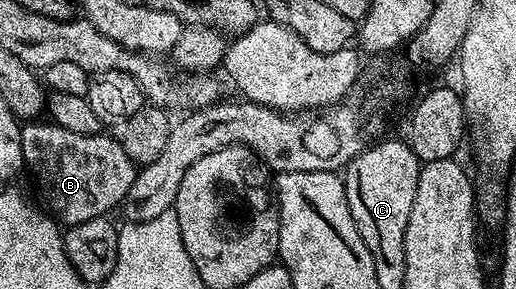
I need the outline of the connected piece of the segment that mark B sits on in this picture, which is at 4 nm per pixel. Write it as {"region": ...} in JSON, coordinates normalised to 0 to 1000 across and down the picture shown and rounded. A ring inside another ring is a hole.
{"region":[[[50,419],[41,429],[43,561],[66,602],[87,727],[114,775],[138,785],[155,765],[211,747],[221,713],[242,706],[269,581],[240,529],[234,491],[207,460],[157,467],[103,419]]]}

